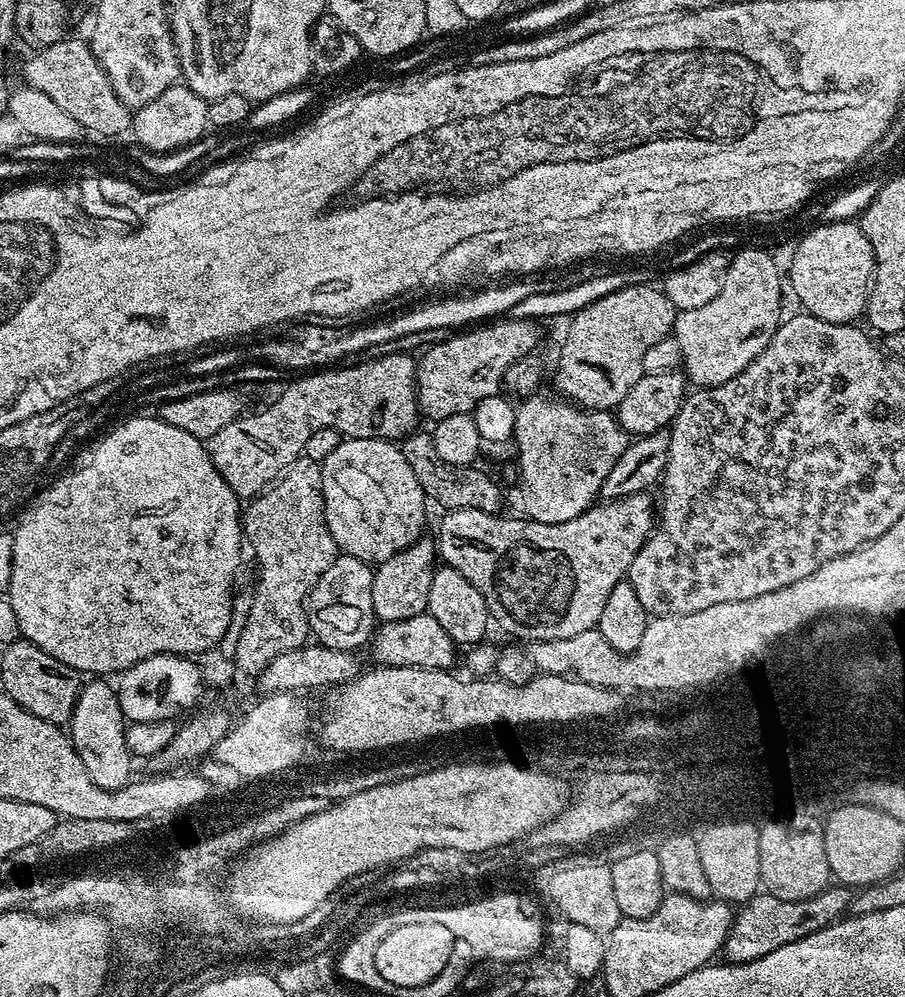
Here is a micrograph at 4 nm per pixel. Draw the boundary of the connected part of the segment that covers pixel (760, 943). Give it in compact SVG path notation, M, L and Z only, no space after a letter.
M829 886L824 891L802 901L782 901L781 898L769 894L757 894L735 913L732 929L729 930L722 949L723 959L729 964L749 964L778 950L778 946L793 944L818 930L829 928L847 911L853 895L853 889L848 886Z

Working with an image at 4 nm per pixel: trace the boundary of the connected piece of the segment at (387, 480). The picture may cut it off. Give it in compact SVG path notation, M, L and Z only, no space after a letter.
M341 439L338 450L322 461L320 473L326 526L343 555L378 565L421 539L426 497L393 441Z

